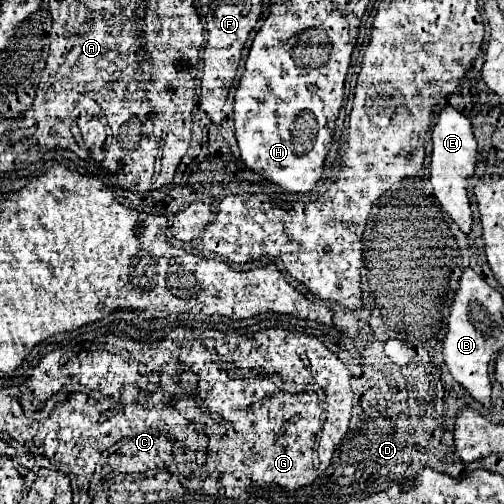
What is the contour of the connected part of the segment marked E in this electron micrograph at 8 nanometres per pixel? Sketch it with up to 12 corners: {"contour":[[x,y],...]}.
{"contour":[[446,107],[432,129],[434,195],[468,235],[478,145]]}

